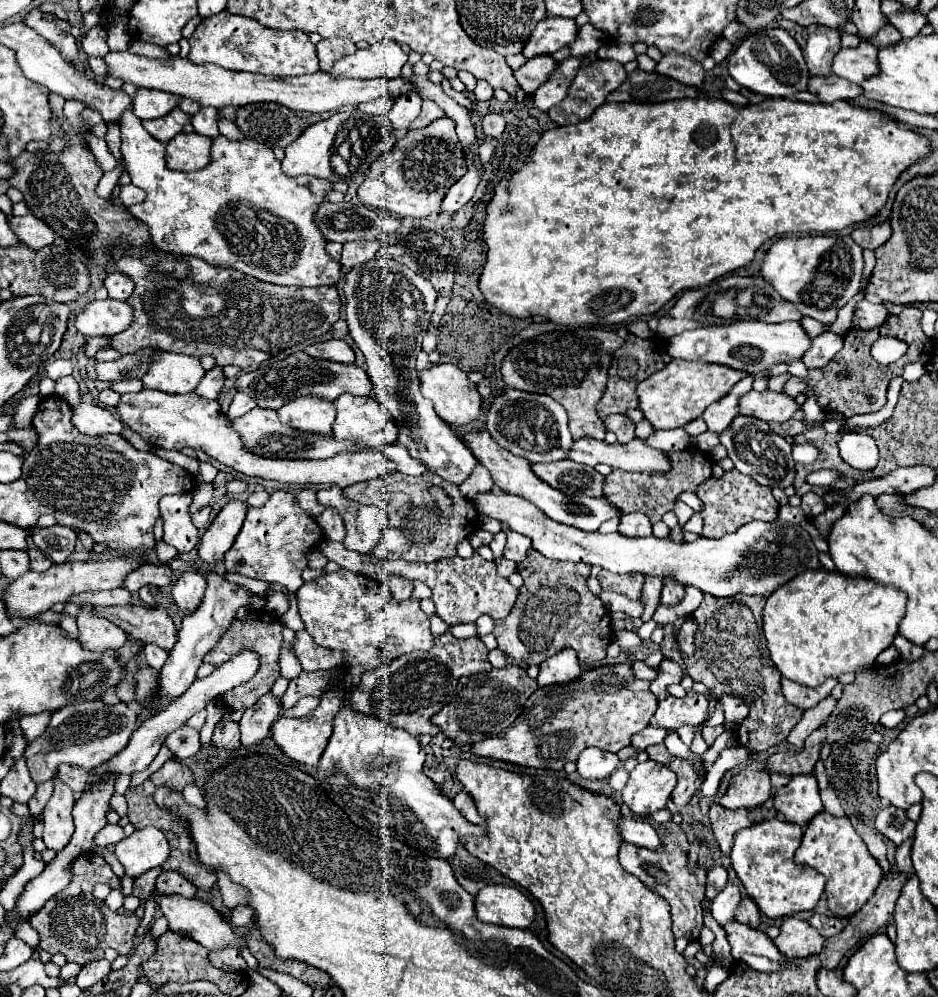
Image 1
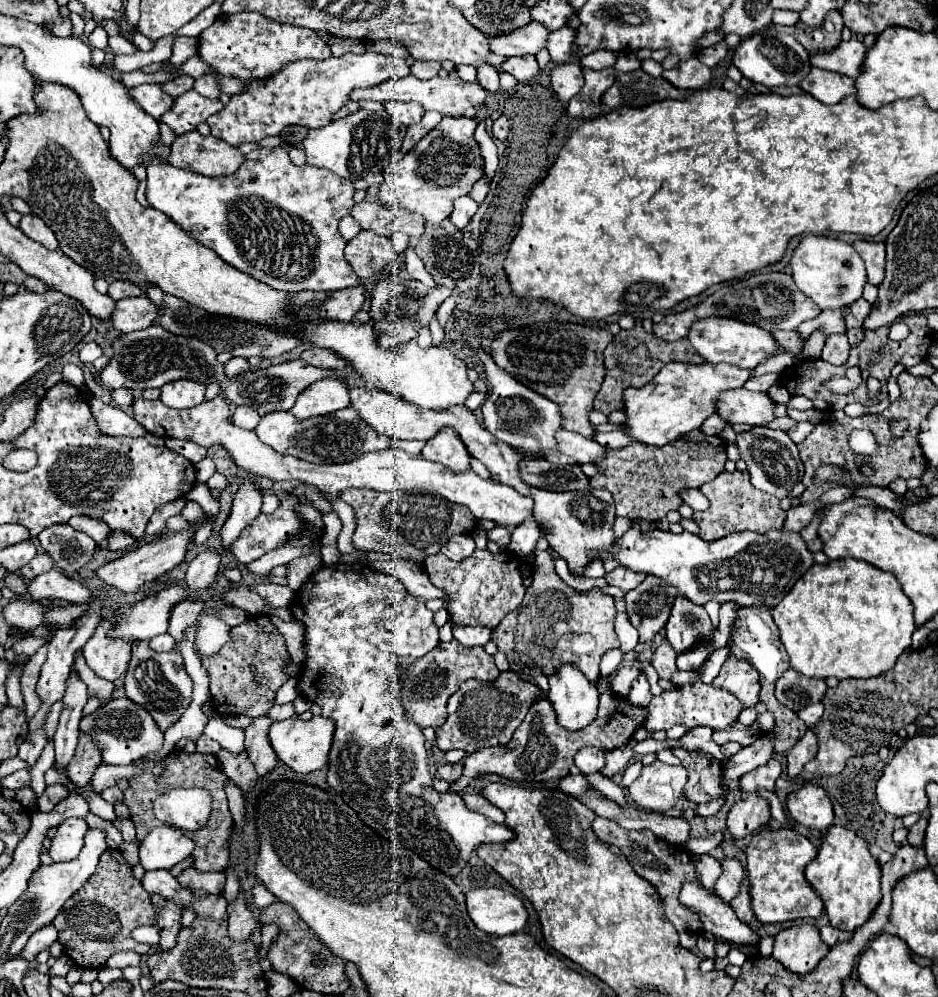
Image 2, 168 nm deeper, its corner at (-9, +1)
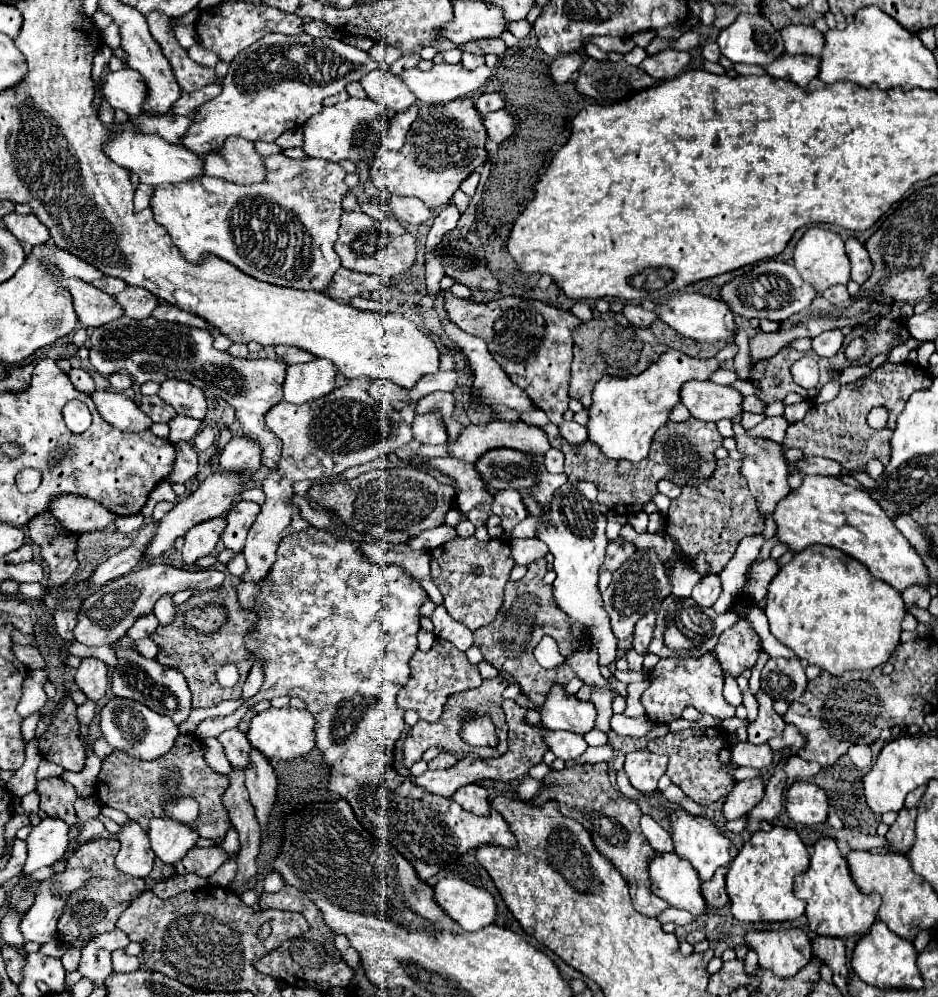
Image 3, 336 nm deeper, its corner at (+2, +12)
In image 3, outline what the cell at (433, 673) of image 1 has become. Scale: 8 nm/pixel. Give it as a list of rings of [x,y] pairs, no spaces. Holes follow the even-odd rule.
[[[436,638],[434,646],[428,652],[416,650],[410,660],[410,680],[406,686],[398,692],[398,706],[404,710],[416,710],[422,720],[434,722],[442,714],[442,706],[446,704],[446,698],[450,694],[476,688],[482,684],[482,676],[478,672],[476,664],[470,664],[466,654],[462,650],[456,650],[450,642]]]

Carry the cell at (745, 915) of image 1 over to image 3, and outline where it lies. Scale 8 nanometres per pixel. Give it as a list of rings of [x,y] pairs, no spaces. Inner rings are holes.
[[[718,868],[714,878],[710,882],[704,882],[702,884],[702,894],[706,898],[706,902],[714,908],[724,908],[730,904],[728,900],[728,894],[726,894],[726,882],[724,882],[724,876],[726,876],[726,868]]]

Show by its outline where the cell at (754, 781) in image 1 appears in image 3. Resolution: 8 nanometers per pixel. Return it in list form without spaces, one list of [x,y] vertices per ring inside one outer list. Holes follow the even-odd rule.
[[[740,742],[738,746],[732,748],[732,762],[736,766],[752,766],[758,770],[764,770],[772,764],[774,752],[768,744],[750,744],[750,742]]]

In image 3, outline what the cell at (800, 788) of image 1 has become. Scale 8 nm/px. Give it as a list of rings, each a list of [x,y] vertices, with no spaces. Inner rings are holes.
[[[794,782],[786,792],[784,806],[788,816],[804,826],[826,822],[828,816],[828,796],[812,782]]]

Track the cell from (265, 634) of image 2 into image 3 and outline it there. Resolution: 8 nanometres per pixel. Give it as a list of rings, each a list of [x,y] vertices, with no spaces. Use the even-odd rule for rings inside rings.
[[[222,586],[218,590],[194,594],[192,598],[178,606],[178,616],[170,626],[158,626],[158,630],[150,636],[160,646],[160,654],[156,656],[156,660],[164,666],[174,666],[184,674],[184,678],[192,690],[194,706],[208,708],[208,706],[216,706],[218,702],[224,702],[224,700],[238,700],[242,696],[242,686],[248,678],[248,672],[254,664],[254,658],[250,658],[250,652],[246,650],[244,638],[246,638],[246,634],[250,634],[250,630],[254,630],[256,620],[258,620],[256,614],[250,614],[250,610],[242,610],[242,606],[238,606],[236,588],[232,588],[232,586]],[[210,603],[218,604],[228,610],[228,622],[212,634],[202,634],[198,630],[190,630],[186,626],[186,611],[197,606],[205,607]],[[226,662],[234,662],[240,668],[240,682],[234,688],[224,688],[216,680],[218,668]]]

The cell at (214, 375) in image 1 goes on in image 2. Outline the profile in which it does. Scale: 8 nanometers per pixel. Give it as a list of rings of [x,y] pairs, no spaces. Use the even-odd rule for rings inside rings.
[[[233,357],[233,359],[225,365],[225,373],[229,373],[229,377],[235,377],[235,375],[245,373],[245,371],[249,371],[249,369],[251,369],[251,367],[249,367],[249,363],[247,363],[245,357]]]

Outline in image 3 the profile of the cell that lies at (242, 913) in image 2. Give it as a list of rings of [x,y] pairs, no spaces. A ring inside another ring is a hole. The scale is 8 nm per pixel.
[[[230,770],[228,774],[230,786],[226,788],[226,794],[222,796],[222,802],[228,810],[230,822],[238,832],[238,840],[240,840],[240,852],[236,856],[236,864],[238,864],[238,872],[234,876],[234,880],[228,884],[228,888],[234,894],[242,894],[248,890],[248,880],[256,876],[256,856],[258,856],[258,848],[260,848],[260,824],[256,820],[254,814],[254,806],[250,806],[250,798],[248,798],[248,790],[244,786],[244,772],[242,770]]]

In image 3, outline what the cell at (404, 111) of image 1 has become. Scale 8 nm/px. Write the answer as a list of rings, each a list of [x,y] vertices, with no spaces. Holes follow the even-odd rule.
[[[374,70],[366,74],[360,84],[374,102],[386,106],[390,112],[402,112],[416,102],[414,94],[402,84],[402,80],[398,82],[398,76],[388,70]]]

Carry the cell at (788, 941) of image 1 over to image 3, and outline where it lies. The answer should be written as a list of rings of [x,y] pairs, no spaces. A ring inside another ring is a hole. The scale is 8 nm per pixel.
[[[802,928],[750,930],[746,934],[746,944],[754,946],[762,968],[770,968],[782,978],[794,976],[812,958],[810,938]]]

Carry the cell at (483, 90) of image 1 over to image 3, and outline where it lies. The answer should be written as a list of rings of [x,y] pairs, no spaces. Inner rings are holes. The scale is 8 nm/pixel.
[[[464,52],[464,54],[462,54],[462,66],[468,68],[468,70],[474,70],[474,68],[478,68],[478,66],[484,66],[484,56]]]

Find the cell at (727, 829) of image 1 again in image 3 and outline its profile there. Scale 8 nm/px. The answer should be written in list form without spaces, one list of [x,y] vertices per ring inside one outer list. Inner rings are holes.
[[[762,778],[736,782],[734,788],[730,790],[730,794],[726,796],[726,802],[724,802],[724,808],[722,808],[724,818],[726,820],[746,818],[748,812],[760,802],[762,794],[764,794]]]

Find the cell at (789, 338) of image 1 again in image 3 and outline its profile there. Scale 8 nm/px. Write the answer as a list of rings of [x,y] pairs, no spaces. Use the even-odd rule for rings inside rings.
[[[676,294],[666,304],[660,306],[660,320],[664,320],[668,326],[672,326],[678,334],[698,340],[698,342],[724,342],[726,346],[734,344],[736,338],[736,322],[732,310],[726,306],[726,302],[702,296],[702,294]]]

